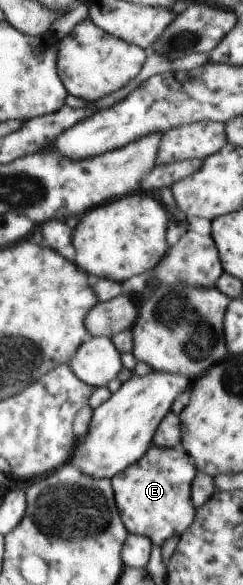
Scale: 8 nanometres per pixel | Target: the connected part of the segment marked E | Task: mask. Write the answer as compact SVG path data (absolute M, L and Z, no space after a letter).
M150 446L148 451L124 471L111 479L115 502L129 534L146 536L154 545L161 545L172 535L180 535L192 523L196 508L191 501L191 483L198 473L193 459L181 447L161 448Z

